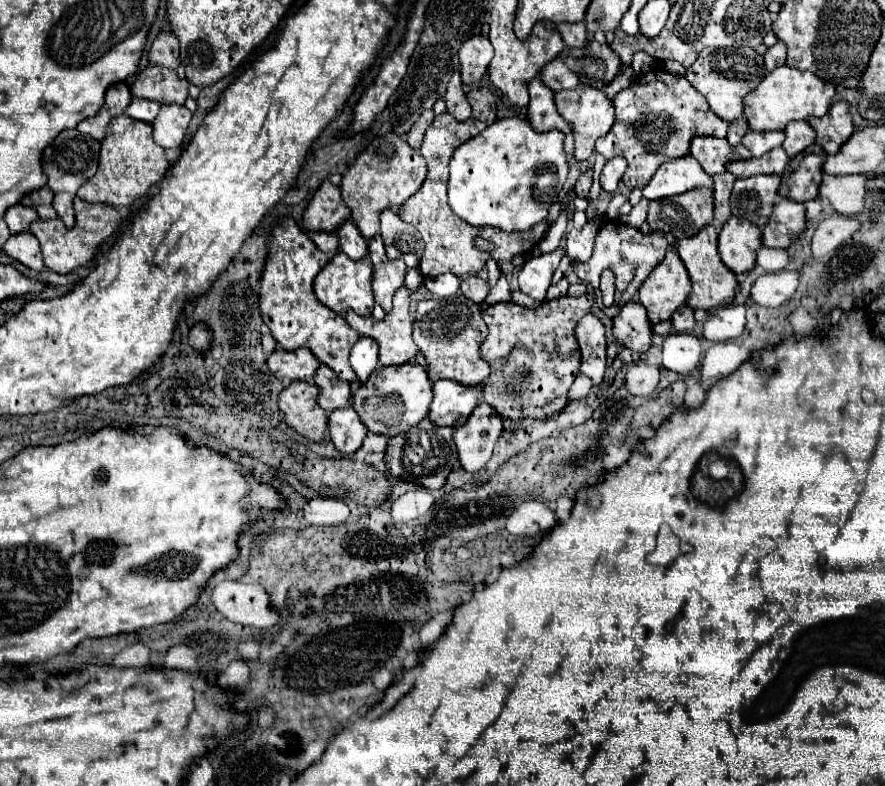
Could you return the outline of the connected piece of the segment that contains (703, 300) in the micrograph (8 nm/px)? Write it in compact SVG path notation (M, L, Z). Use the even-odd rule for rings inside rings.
M713 225L703 227L695 237L689 239L679 239L677 241L677 253L683 259L691 283L693 283L693 291L687 299L687 305L693 309L717 309L717 307L727 307L733 303L735 297L735 289L737 289L737 275L733 271L729 271L729 267L725 267L725 263L721 263L721 255L717 255L717 229Z

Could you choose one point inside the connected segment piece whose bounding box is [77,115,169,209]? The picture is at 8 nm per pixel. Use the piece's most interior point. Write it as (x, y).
(131, 162)

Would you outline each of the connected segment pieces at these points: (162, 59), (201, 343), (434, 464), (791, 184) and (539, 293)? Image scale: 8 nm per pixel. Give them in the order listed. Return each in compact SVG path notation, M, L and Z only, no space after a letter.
M161 31L151 45L149 61L153 65L177 69L179 67L179 39L169 31Z
M201 323L199 325L195 325L193 329L191 329L191 333L189 333L189 343L197 349L197 351L207 351L207 347L209 347L209 331L207 331L207 327L203 327Z
M423 419L419 425L411 427L405 435L397 435L389 441L385 463L395 477L413 481L425 489L439 489L445 485L447 475L457 463L457 449L453 443L451 427L437 427L431 419Z
M817 143L807 147L785 169L779 195L799 201L799 203L807 203L807 201L817 199L819 185L823 179L825 157L827 157L825 151L821 151L821 147L817 147Z
M555 249L553 253L539 255L539 257L525 261L523 269L519 271L519 289L525 295L543 301L547 287L551 285L551 277L553 277L561 257L563 257L563 251Z

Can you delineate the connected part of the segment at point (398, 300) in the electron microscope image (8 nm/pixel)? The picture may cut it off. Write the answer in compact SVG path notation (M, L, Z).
M403 285L397 295L393 297L393 309L385 315L385 319L375 319L375 317L361 317L355 311L347 311L345 319L347 323L365 337L371 337L379 343L379 361L381 365L403 365L407 361L411 361L419 351L417 345L411 339L411 321L409 321L409 301L411 301L411 291L407 289L407 285Z

